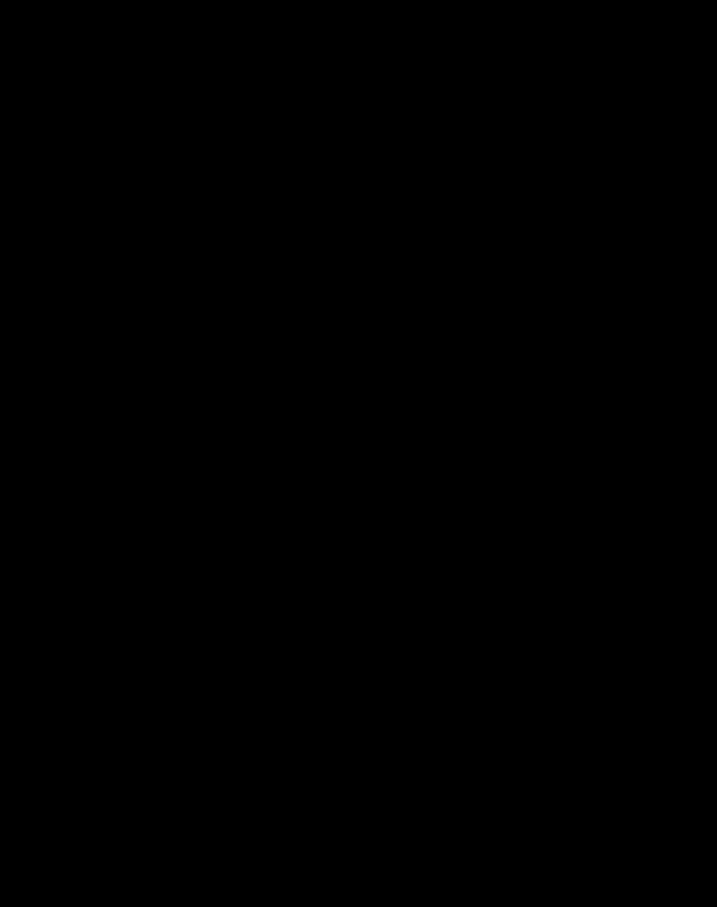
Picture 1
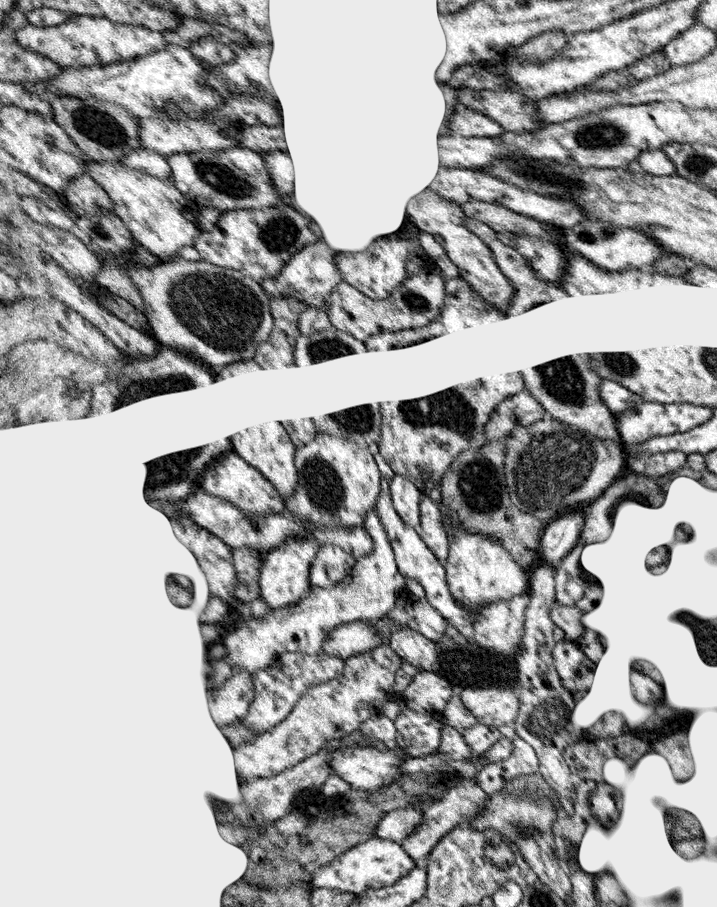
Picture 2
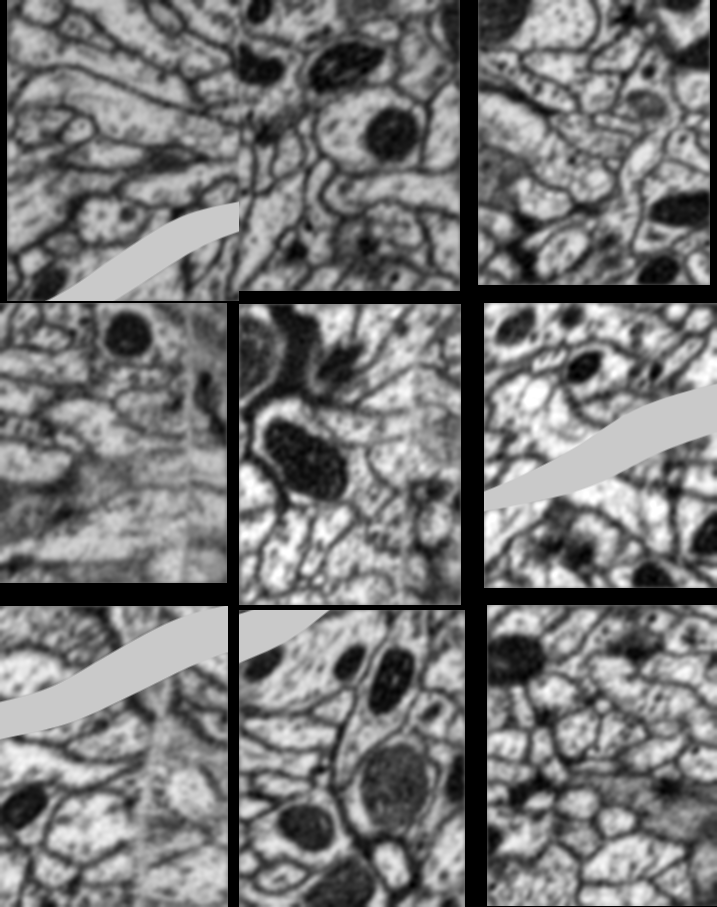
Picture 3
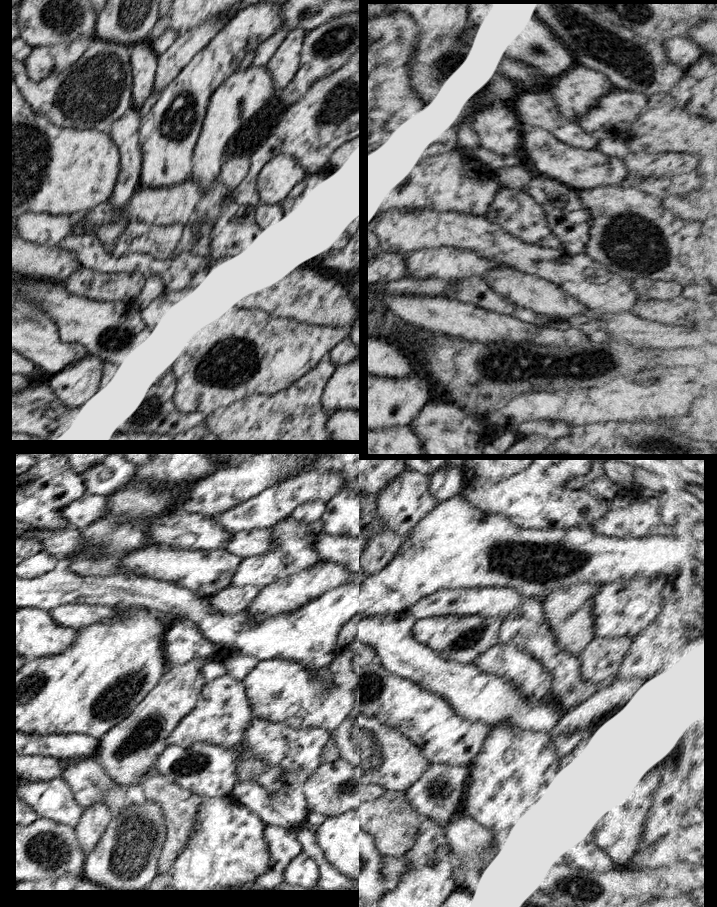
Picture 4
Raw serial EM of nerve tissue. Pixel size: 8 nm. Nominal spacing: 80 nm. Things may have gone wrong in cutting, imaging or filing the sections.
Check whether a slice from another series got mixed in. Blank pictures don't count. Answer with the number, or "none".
none

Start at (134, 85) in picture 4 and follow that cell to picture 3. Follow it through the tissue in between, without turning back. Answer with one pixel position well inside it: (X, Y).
(388, 857)

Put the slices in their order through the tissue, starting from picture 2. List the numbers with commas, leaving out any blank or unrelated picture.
2, 3, 4

